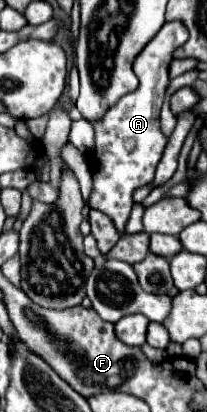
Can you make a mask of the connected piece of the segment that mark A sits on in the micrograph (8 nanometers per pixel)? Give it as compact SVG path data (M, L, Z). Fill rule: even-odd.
M179 21L165 23L161 31L143 47L143 53L135 57L135 75L139 77L139 89L121 97L107 113L93 123L95 129L95 147L87 155L93 165L93 191L89 197L89 207L109 215L115 227L125 233L125 223L133 207L133 191L147 185L155 167L161 161L167 137L159 127L159 111L163 105L163 95L169 83L169 63L171 53L187 41L189 33Z

